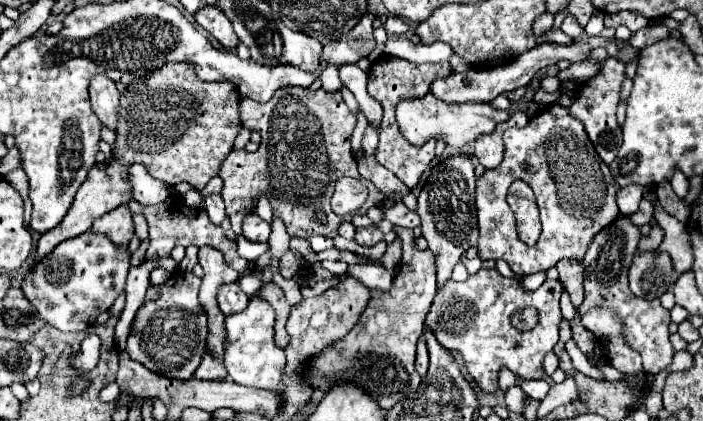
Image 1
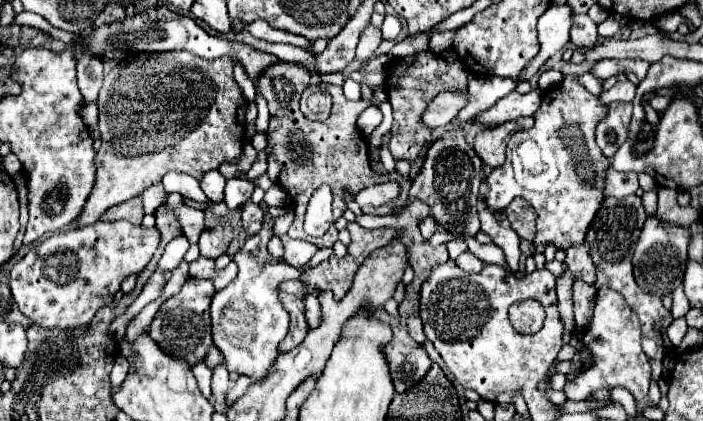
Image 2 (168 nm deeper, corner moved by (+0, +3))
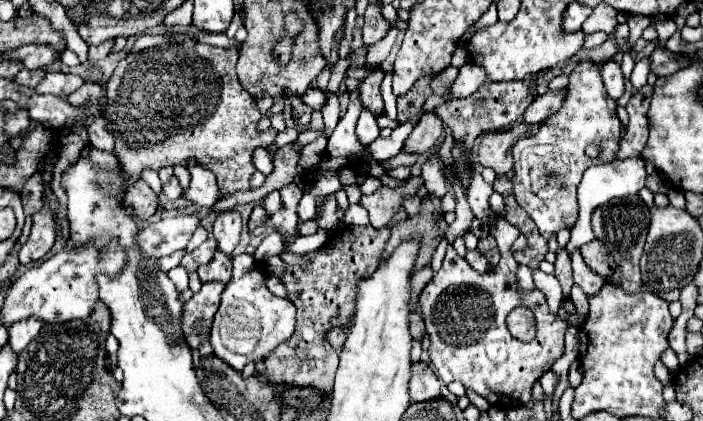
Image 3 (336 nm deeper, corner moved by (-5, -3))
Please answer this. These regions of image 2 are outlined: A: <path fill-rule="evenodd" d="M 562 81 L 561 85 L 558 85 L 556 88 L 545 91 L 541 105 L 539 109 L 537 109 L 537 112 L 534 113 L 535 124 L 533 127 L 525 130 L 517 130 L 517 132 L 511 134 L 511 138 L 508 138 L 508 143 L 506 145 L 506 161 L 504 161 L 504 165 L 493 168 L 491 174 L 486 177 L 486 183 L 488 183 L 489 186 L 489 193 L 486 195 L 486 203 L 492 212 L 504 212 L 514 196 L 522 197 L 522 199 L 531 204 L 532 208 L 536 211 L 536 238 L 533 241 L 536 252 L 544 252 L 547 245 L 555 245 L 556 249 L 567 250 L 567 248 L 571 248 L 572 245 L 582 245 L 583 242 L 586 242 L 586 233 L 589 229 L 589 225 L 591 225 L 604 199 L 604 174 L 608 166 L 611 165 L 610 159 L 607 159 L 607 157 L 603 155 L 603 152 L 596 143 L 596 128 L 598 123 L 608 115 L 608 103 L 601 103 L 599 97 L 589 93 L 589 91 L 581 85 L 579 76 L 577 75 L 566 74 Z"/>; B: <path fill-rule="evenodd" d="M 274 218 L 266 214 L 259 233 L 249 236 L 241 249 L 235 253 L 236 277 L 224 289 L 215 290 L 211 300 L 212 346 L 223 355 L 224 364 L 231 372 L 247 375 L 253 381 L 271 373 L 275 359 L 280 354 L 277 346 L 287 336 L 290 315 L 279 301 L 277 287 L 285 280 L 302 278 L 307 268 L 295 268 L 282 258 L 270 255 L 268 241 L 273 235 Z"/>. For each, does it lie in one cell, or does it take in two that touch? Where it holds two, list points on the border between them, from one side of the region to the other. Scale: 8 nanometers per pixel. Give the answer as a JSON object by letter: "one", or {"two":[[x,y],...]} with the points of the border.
{"A":"one","B":"one"}

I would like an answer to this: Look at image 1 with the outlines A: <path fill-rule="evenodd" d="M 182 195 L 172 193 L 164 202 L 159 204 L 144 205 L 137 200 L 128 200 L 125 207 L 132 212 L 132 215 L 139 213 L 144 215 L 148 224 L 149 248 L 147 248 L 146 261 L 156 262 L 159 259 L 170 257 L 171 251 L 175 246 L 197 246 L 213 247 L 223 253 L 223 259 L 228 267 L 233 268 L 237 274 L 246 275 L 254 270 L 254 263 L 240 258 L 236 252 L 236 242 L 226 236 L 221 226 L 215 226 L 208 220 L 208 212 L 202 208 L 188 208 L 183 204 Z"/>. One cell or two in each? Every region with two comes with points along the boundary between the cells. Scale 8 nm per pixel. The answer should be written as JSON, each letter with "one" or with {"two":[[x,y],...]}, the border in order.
{"A":"one"}

